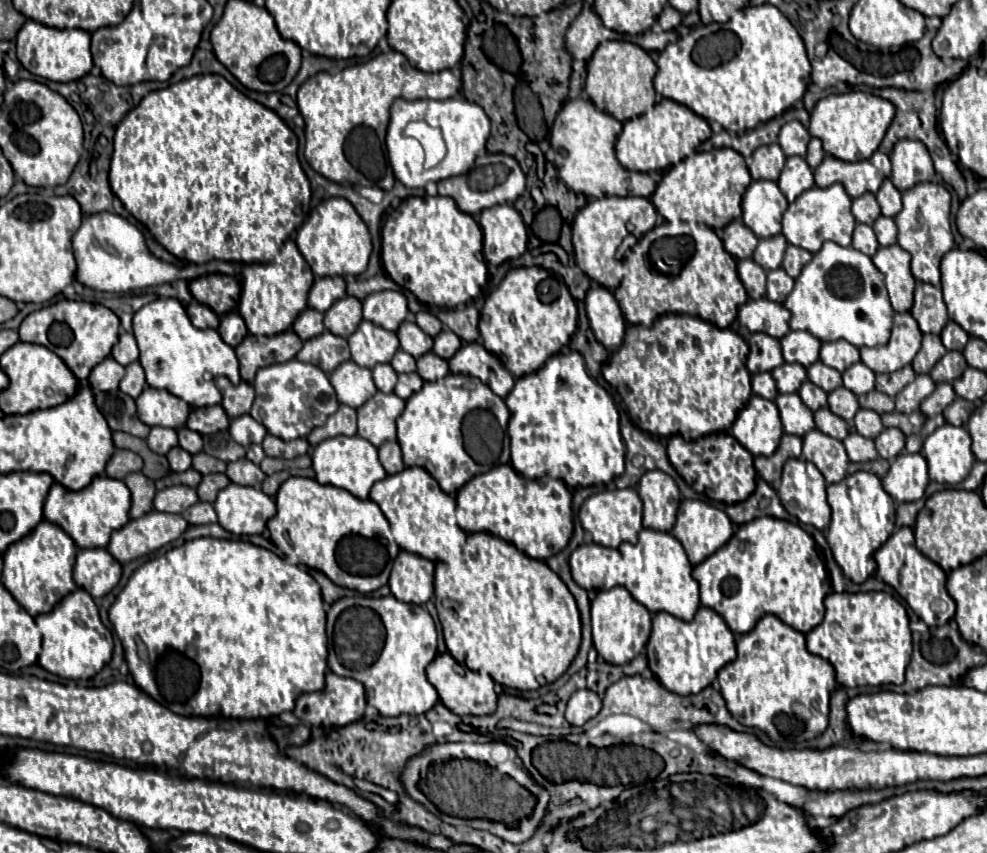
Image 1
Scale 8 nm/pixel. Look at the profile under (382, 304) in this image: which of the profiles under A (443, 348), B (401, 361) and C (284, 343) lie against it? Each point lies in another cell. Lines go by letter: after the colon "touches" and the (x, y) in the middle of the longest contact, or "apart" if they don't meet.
A: apart
B: apart
C: apart

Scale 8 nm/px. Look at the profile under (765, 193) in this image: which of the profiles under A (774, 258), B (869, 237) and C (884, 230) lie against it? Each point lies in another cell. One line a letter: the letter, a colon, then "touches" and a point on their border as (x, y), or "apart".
A: touches (770, 237)
B: apart
C: apart

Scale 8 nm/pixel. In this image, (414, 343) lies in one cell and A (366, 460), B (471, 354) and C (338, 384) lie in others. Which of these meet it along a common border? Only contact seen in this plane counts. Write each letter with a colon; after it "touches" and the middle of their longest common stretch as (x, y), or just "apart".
A: apart
B: apart
C: apart

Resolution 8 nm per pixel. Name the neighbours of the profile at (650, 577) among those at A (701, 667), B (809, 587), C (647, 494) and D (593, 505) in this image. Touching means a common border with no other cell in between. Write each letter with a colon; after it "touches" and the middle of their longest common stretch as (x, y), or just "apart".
A: touches (678, 617)
B: touches (698, 585)
C: touches (656, 530)
D: touches (629, 542)

